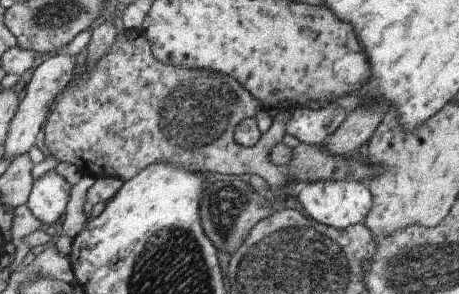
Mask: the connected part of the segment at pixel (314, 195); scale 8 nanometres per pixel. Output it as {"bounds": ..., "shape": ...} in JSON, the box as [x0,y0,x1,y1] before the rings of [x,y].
{"bounds":[294,178,374,230],"shape":[[[350,178],[330,180],[330,182],[312,182],[312,184],[300,186],[300,192],[294,201],[294,205],[312,220],[336,230],[344,230],[348,226],[364,222],[368,218],[368,212],[372,210],[372,204],[374,200],[369,188],[364,186],[363,182],[356,182]]]}

